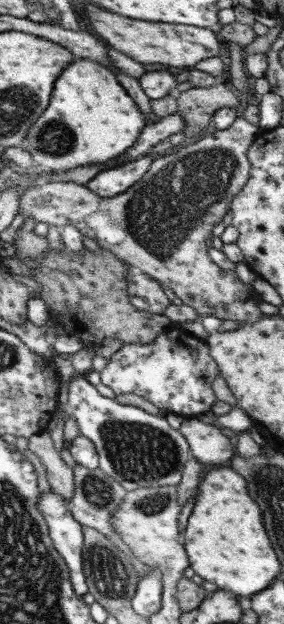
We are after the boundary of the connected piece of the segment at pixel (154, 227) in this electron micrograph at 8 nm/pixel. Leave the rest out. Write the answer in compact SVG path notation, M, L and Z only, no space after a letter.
M238 117L230 128L204 134L193 144L158 158L140 182L118 197L101 197L87 185L72 181L36 184L20 198L20 214L23 218L31 217L49 226L78 226L78 230L96 241L98 246L114 252L128 265L138 267L170 288L184 304L198 311L200 319L215 316L222 320L236 320L241 324L252 319L260 320L265 315L257 312L260 309L255 302L254 290L241 281L238 270L224 270L212 260L206 240L212 235L216 224L220 224L230 212L233 198L243 192L250 180L252 166L248 152L261 129L250 124L246 118Z

